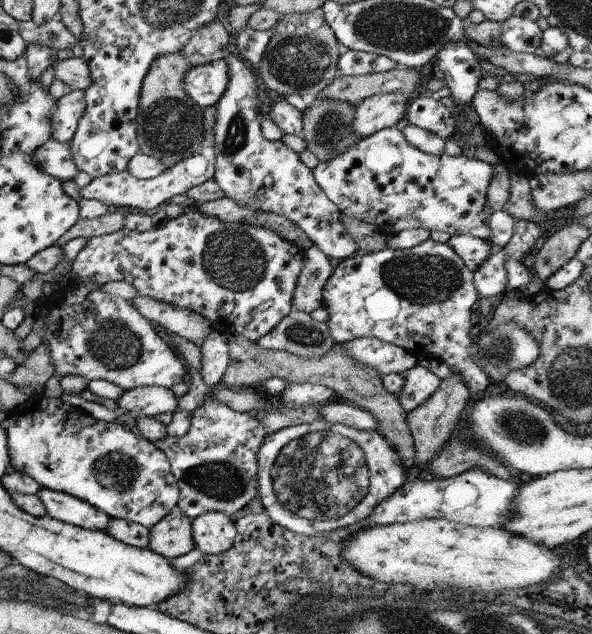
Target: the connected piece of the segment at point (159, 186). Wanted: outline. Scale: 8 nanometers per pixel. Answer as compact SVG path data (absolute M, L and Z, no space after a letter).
M207 144L198 153L180 160L168 170L164 170L160 176L150 179L138 179L127 171L118 172L118 174L106 174L100 178L92 179L92 182L80 190L81 200L98 200L106 204L110 209L115 210L141 210L147 213L164 202L172 199L176 195L181 195L214 176L216 170L216 150L212 144Z

